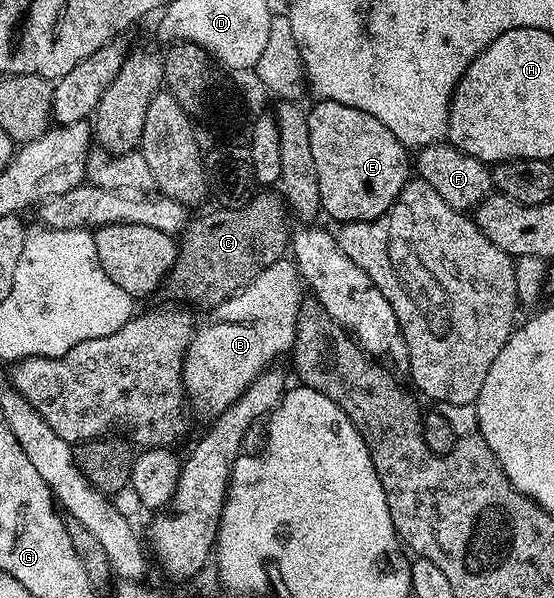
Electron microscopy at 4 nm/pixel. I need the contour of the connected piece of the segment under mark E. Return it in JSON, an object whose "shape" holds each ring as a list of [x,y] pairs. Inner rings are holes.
{"shape":[[[322,99],[313,102],[308,111],[308,124],[310,125],[310,149],[314,153],[314,169],[318,169],[318,193],[323,214],[337,219],[337,224],[357,223],[382,217],[390,205],[402,193],[410,178],[409,152],[378,121],[378,117],[370,117],[362,109],[354,109],[350,105],[342,105],[338,101]]]}

